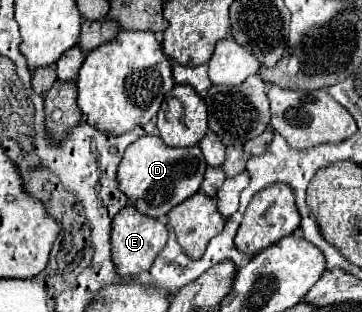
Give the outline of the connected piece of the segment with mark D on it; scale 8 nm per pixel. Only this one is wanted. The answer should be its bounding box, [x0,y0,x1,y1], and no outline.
[116,136,206,220]

